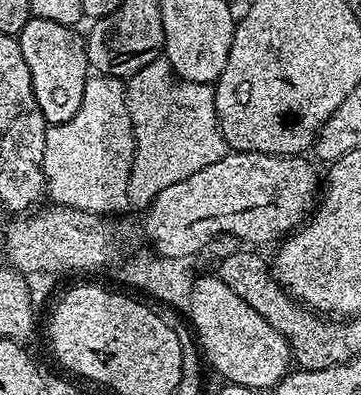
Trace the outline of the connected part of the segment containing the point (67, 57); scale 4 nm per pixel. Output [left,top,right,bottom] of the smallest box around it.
[17,17,89,117]

